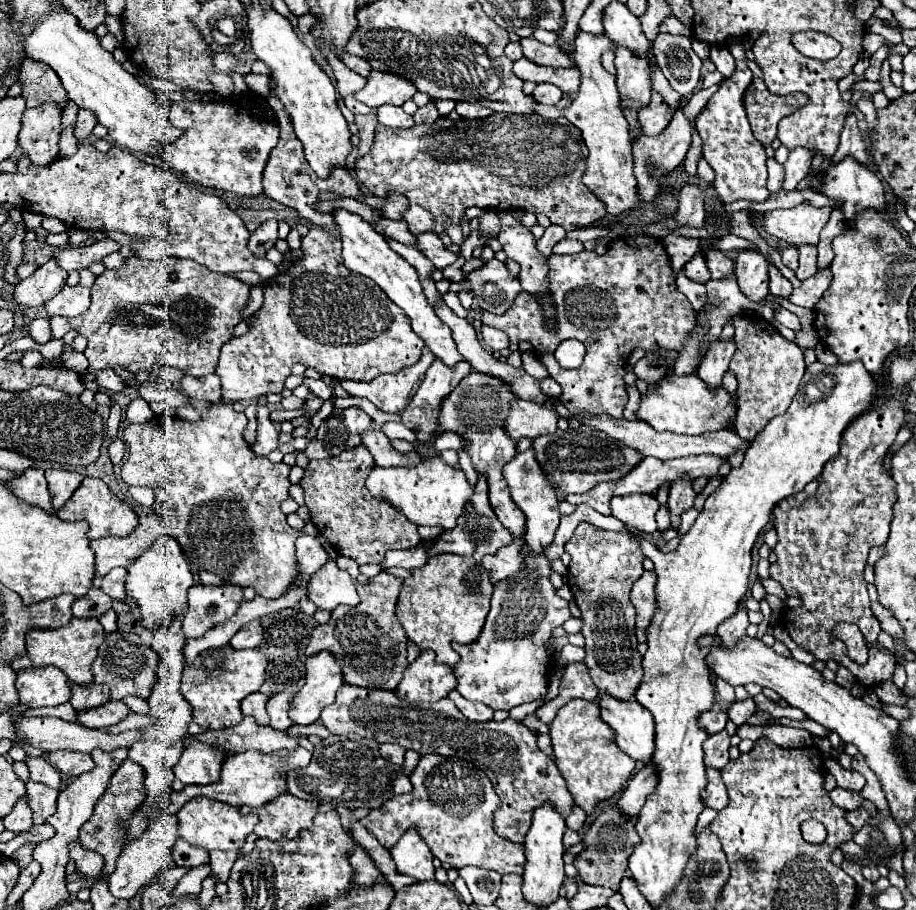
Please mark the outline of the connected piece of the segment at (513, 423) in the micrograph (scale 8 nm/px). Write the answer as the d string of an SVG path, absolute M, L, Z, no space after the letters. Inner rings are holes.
M548 397L544 403L516 399L510 403L510 417L506 419L506 431L512 439L540 437L556 431L556 399Z

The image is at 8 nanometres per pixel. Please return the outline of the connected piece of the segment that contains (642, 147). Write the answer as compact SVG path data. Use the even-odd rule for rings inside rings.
M678 111L678 115L672 117L670 125L656 137L648 137L642 135L640 139L634 141L634 175L638 181L638 197L642 203L652 203L660 185L658 185L658 177L654 177L652 169L658 171L658 175L666 175L672 169L676 169L676 165L680 165L686 157L686 151L690 149L690 141L692 141L692 131L694 131L694 123L690 123L682 111Z

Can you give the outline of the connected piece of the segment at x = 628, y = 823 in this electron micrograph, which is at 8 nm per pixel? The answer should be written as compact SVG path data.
M606 807L598 815L598 819L592 821L592 825L588 827L588 831L582 837L584 851L578 853L574 859L574 867L578 869L578 877L584 883L602 885L602 887L610 887L610 889L618 891L622 877L630 875L628 857L632 855L636 841L638 841L636 821L630 819L626 813L622 813L618 807Z

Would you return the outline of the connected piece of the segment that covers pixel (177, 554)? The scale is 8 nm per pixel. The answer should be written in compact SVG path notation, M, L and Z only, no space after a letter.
M170 535L154 539L154 543L140 555L126 573L126 593L138 601L142 623L146 629L166 625L174 615L184 613L186 593L194 585L192 571L182 555L178 541Z

